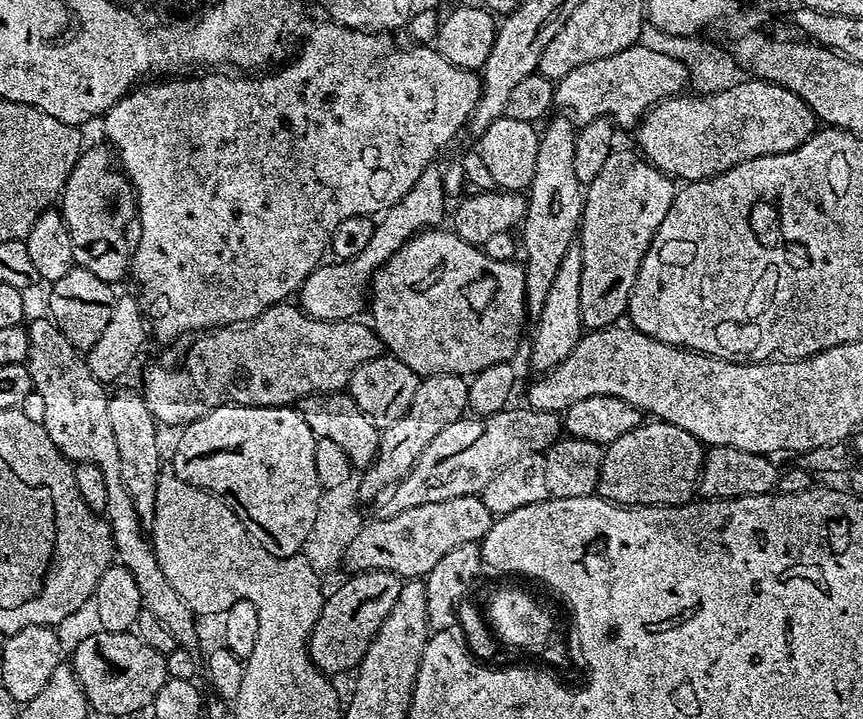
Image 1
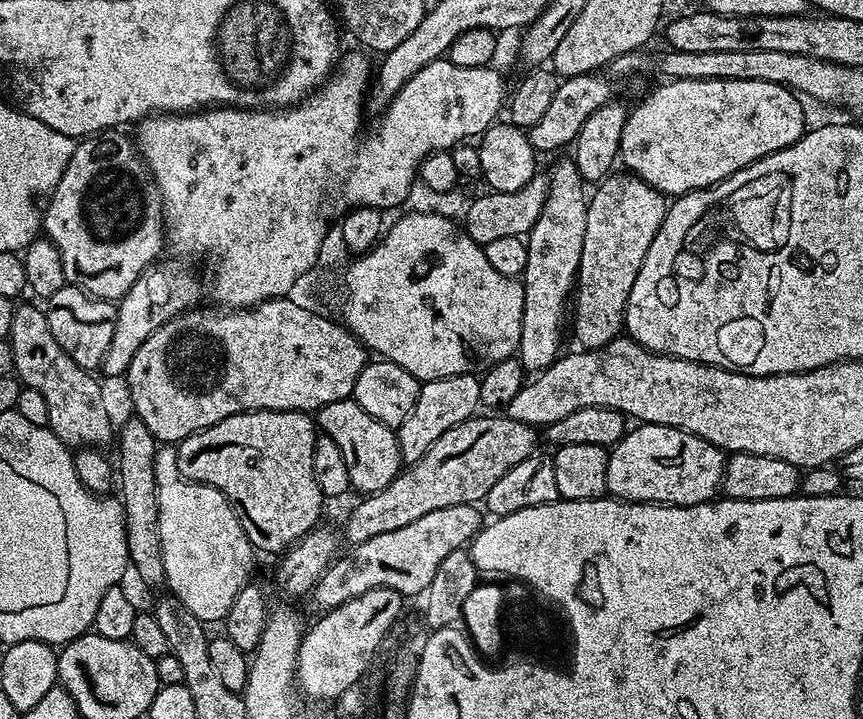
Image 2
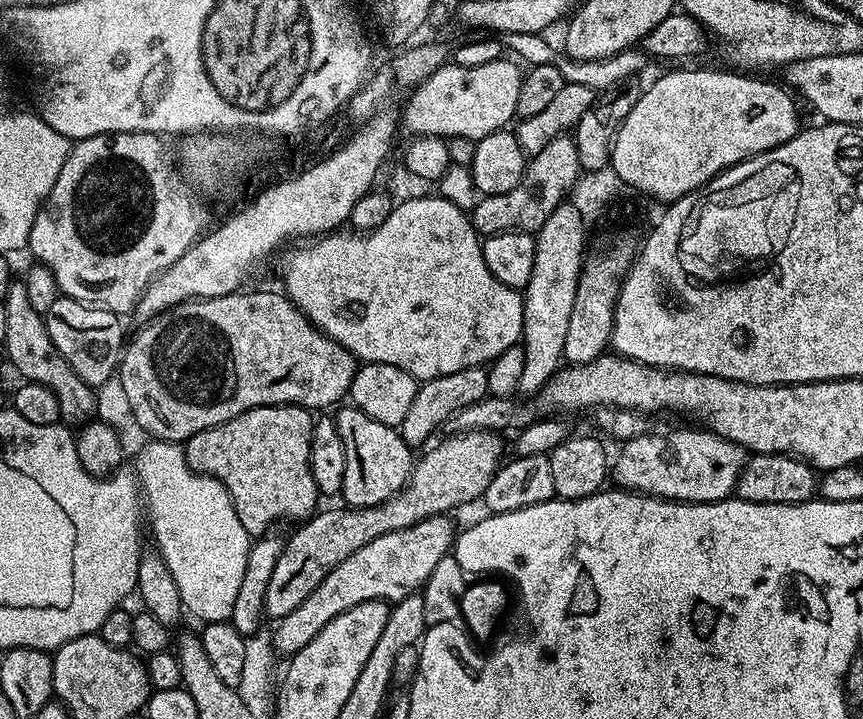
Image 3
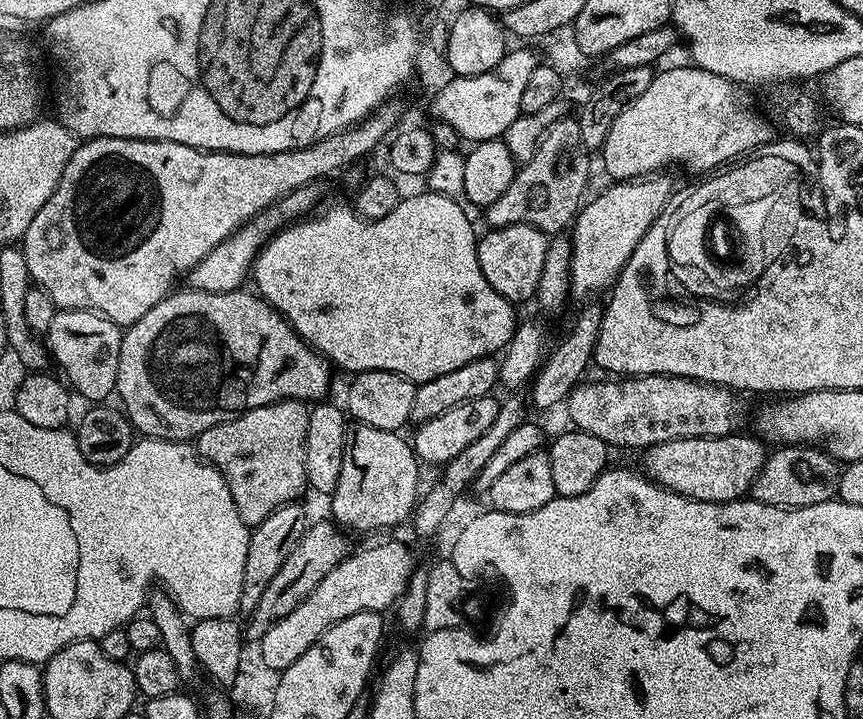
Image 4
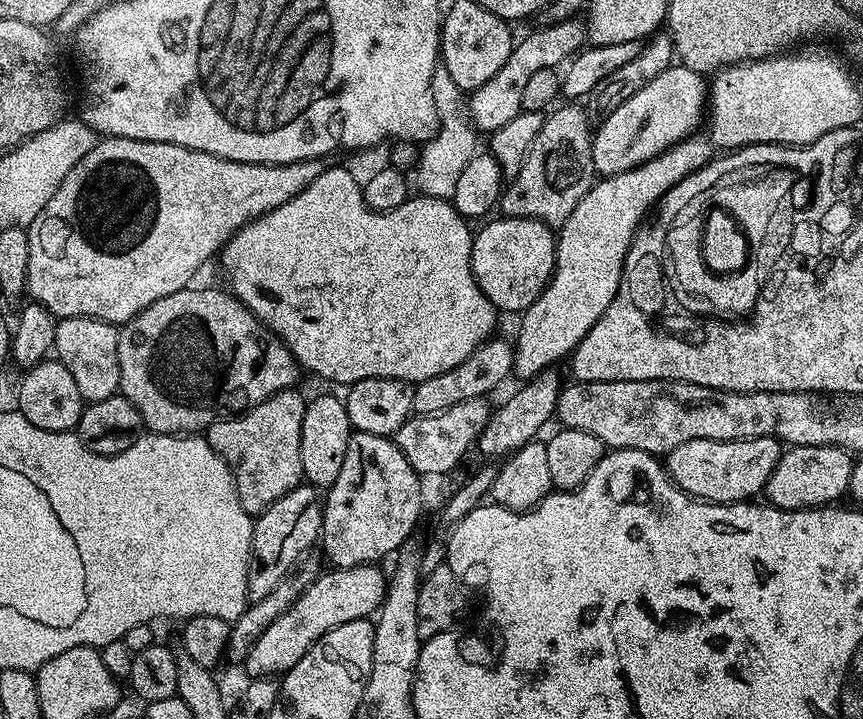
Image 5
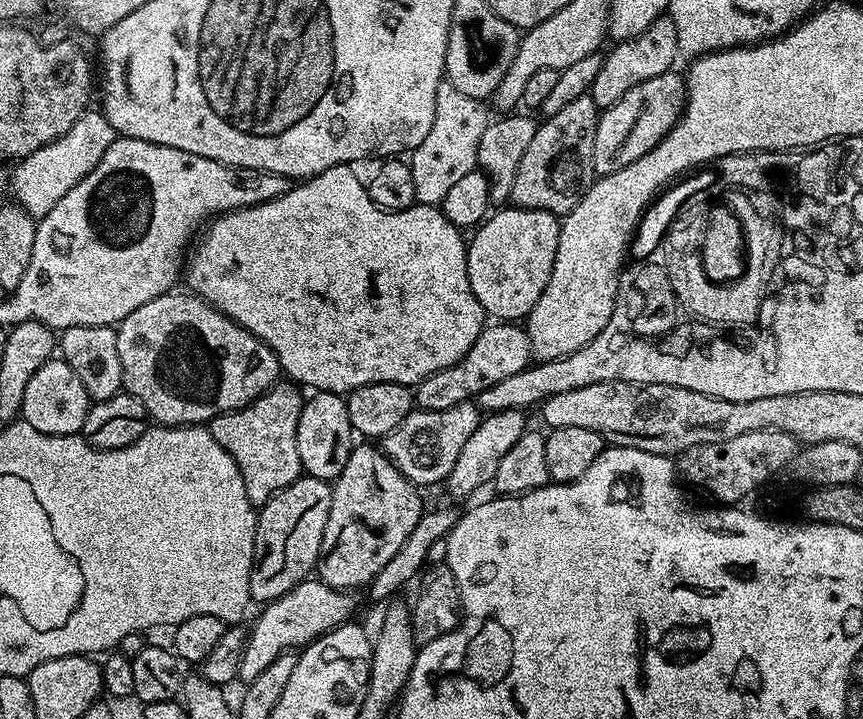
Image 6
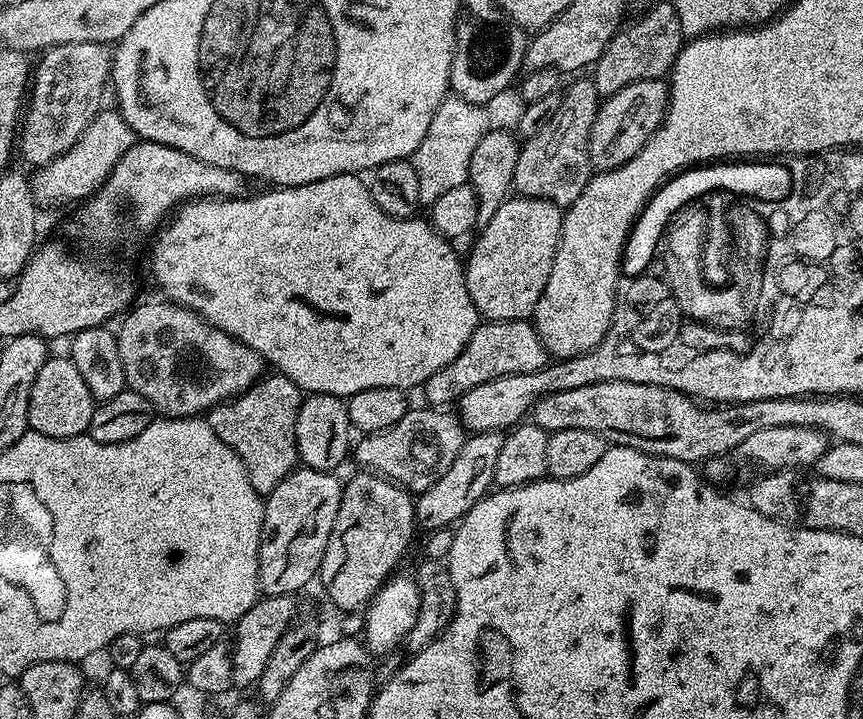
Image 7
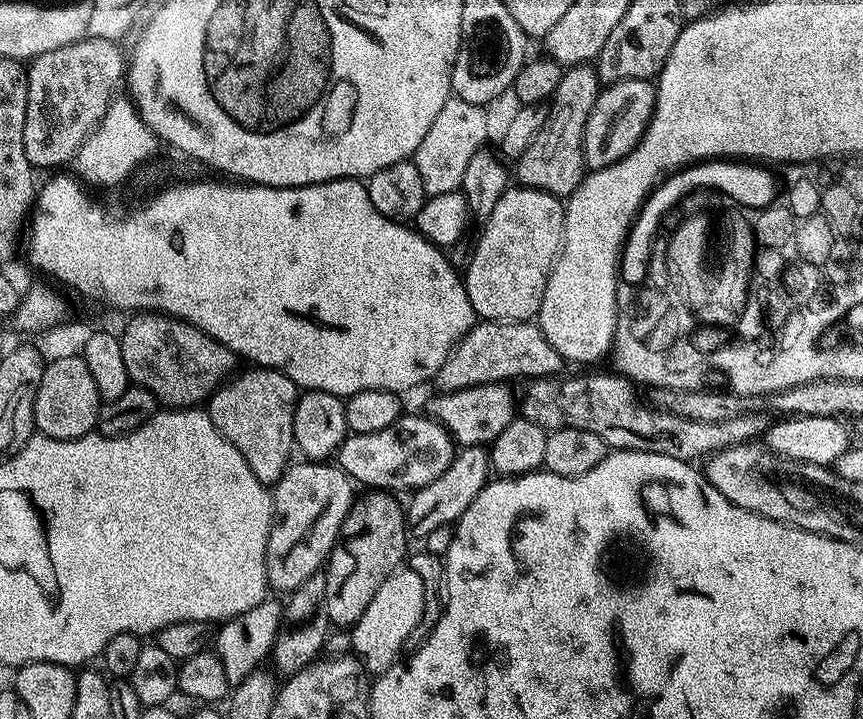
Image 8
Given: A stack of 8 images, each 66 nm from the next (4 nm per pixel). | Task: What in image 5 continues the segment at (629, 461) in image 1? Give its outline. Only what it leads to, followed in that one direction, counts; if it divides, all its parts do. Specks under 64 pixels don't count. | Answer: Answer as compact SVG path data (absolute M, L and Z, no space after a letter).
M775 436L753 440L698 438L694 442L682 442L672 452L667 453L666 467L672 481L697 500L714 504L734 504L751 501L763 493L774 466L778 466L781 451L781 441Z

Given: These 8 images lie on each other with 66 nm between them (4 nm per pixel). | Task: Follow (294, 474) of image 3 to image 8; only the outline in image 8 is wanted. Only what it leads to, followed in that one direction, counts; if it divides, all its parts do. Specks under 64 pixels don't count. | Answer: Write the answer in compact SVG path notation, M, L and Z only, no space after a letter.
M252 366L220 385L206 401L210 422L246 458L246 466L263 484L275 486L294 456L294 410L298 399L295 382L277 368Z

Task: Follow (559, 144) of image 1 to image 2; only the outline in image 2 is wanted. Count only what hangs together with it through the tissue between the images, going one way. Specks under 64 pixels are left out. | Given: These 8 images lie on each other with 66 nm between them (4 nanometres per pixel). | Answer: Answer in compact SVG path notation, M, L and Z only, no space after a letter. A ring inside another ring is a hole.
M571 158L553 166L548 176L548 193L538 222L526 237L526 270L522 277L524 305L520 323L518 359L525 373L539 374L561 355L560 323L565 323L566 309L574 292L582 258L582 238L586 238L586 210L589 193ZM568 304L568 305L567 305ZM564 307L565 312L564 312Z

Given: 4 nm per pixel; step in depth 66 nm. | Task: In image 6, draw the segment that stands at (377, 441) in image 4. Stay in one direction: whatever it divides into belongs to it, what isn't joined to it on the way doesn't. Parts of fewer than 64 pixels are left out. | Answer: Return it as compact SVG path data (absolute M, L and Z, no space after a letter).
M360 442L353 447L350 458L342 470L342 474L332 484L332 505L330 518L326 518L326 534L322 534L320 559L318 561L318 576L332 588L345 590L363 589L371 584L396 554L401 550L403 543L410 537L410 532L417 525L421 513L426 505L420 501L421 489L411 484L400 473L398 466L390 462L390 458L375 443Z

